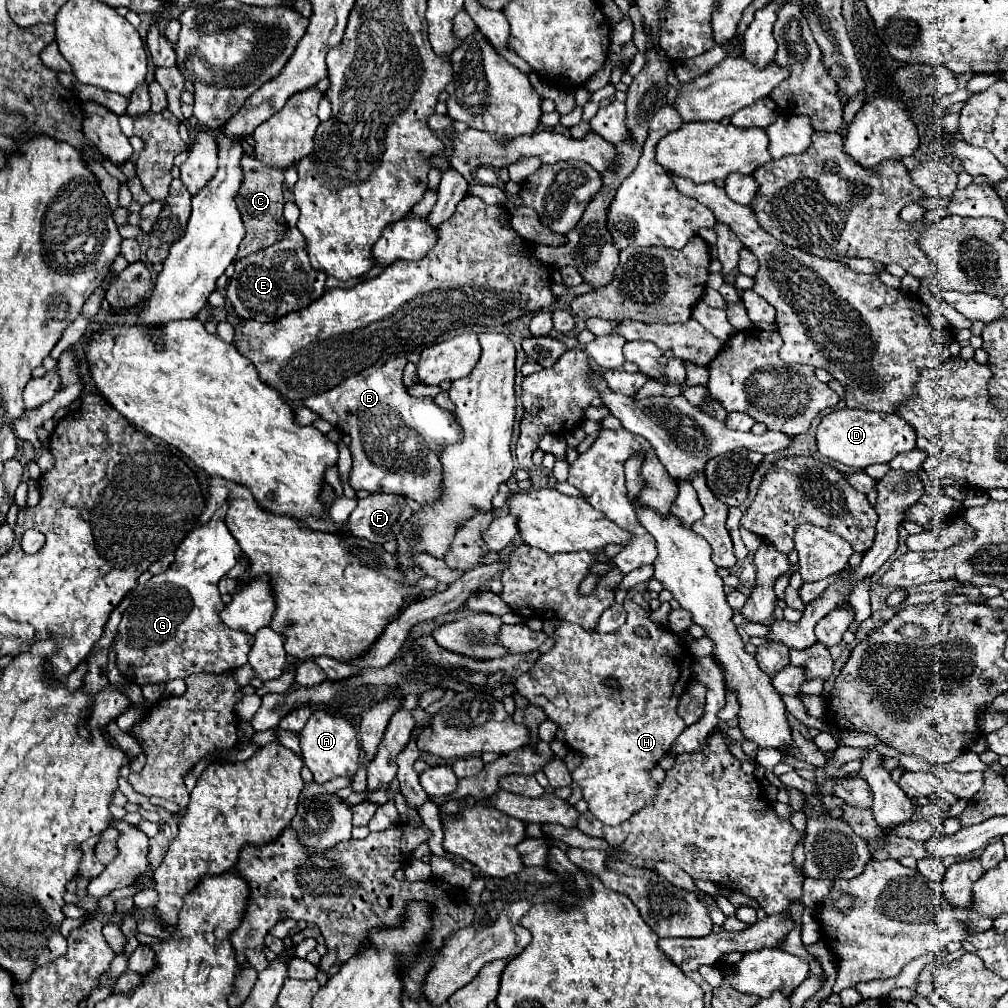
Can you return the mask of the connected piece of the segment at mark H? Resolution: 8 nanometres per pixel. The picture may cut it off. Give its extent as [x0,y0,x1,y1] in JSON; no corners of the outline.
[515,600,693,826]

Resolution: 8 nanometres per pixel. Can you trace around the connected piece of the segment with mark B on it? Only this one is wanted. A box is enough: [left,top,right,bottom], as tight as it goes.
[303,357,459,502]

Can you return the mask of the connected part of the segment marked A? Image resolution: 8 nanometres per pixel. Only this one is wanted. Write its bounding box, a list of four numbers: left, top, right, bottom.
[301,710,361,784]

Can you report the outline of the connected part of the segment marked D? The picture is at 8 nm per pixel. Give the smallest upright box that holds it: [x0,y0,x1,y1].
[817,410,915,468]

